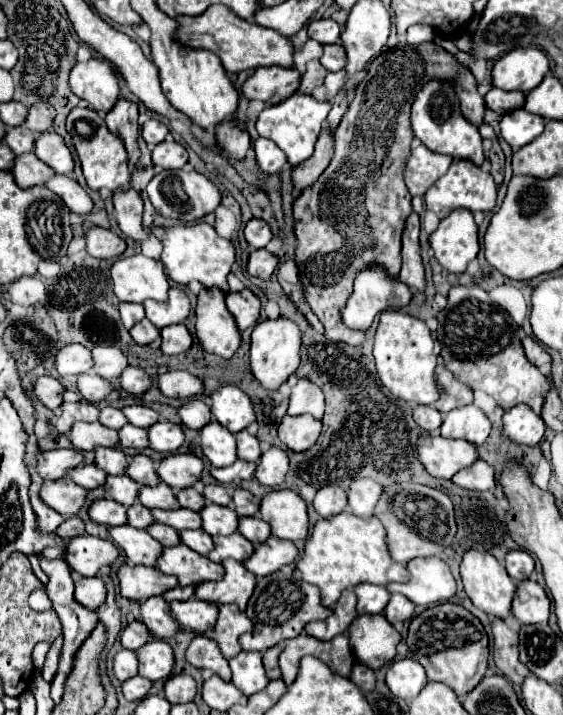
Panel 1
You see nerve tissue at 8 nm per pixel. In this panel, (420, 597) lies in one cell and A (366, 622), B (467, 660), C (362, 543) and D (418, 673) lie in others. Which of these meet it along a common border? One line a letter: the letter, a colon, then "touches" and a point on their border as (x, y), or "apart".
A: apart
B: touches (441, 602)
C: touches (400, 581)
D: apart

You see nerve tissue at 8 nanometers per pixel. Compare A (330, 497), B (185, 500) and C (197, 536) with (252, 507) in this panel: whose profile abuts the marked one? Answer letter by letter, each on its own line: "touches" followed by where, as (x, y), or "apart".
A: apart
B: apart
C: apart

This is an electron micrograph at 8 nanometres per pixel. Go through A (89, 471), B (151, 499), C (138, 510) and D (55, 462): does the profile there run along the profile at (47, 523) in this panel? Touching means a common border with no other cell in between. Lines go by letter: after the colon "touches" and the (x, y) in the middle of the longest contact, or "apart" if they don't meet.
A: apart
B: apart
C: apart
D: apart

